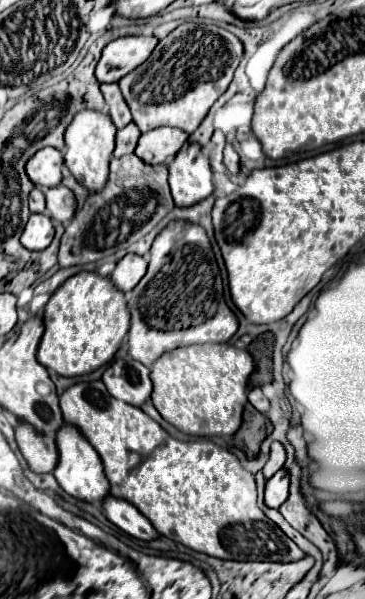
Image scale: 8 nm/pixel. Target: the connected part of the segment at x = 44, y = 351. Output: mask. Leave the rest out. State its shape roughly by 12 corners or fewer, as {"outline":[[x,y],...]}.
{"outline":[[81,271],[45,305],[37,359],[63,377],[107,365],[125,295]]}

